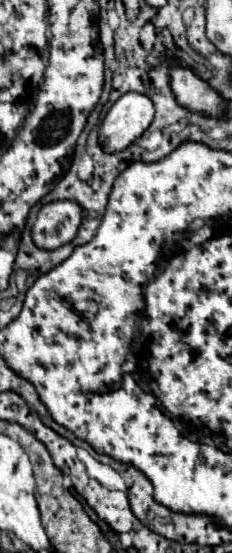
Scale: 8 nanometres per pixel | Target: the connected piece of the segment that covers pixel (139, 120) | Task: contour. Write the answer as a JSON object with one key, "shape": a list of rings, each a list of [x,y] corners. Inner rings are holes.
{"shape":[[[127,92],[121,96],[99,128],[99,144],[105,152],[121,152],[131,146],[153,120],[153,102],[145,94]]]}

